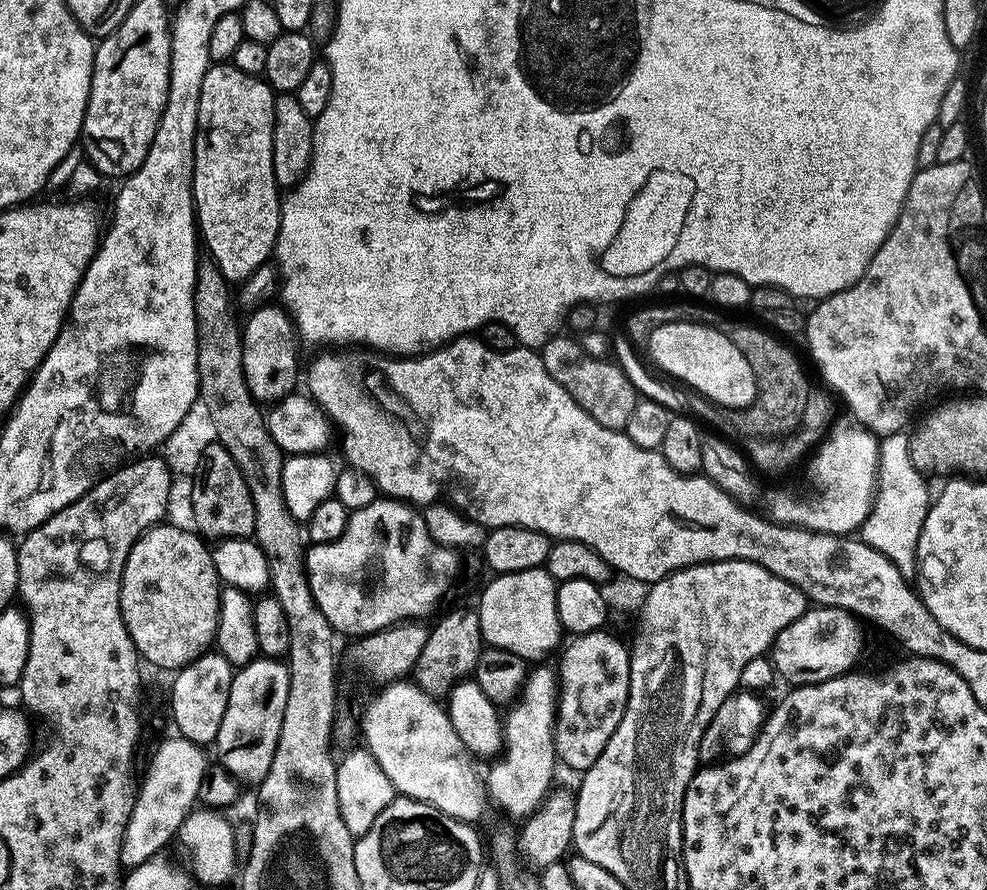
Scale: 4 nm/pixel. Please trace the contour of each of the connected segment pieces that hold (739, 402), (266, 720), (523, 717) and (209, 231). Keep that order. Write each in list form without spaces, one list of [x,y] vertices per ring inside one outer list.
[[[676,320],[672,324],[658,326],[649,335],[646,352],[652,355],[653,362],[662,371],[689,384],[693,393],[703,396],[721,409],[749,408],[756,400],[756,379],[750,370],[750,362],[746,362],[731,335],[719,330],[719,327],[691,320]]]
[[[257,655],[248,664],[239,665],[233,671],[230,682],[230,699],[226,702],[226,714],[222,714],[222,726],[214,741],[214,749],[220,755],[219,767],[225,768],[235,780],[245,785],[259,785],[274,762],[274,750],[278,746],[278,734],[282,730],[282,714],[286,710],[286,698],[290,694],[290,672],[283,659]]]
[[[536,666],[529,671],[528,675],[524,678],[524,687],[520,690],[520,695],[512,701],[510,707],[503,713],[502,723],[504,726],[504,746],[502,751],[491,761],[492,764],[488,768],[488,776],[486,772],[486,795],[493,805],[497,804],[502,811],[508,816],[520,816],[519,818],[527,818],[540,807],[541,802],[545,800],[548,793],[553,791],[554,783],[552,779],[556,776],[556,768],[558,769],[558,761],[556,759],[556,743],[554,742],[554,734],[556,733],[556,706],[560,703],[560,677],[557,669],[540,668],[544,666]]]
[[[231,62],[213,63],[206,70],[206,78],[202,78],[202,98],[198,98],[198,130],[196,131],[194,166],[192,167],[192,205],[196,208],[199,239],[202,241],[203,247],[204,244],[208,247],[207,255],[230,282],[248,280],[250,274],[254,274],[263,264],[267,264],[273,259],[276,250],[282,199],[282,189],[274,178],[274,102],[276,97],[277,93],[273,91],[266,79],[246,74],[246,70],[238,70]]]

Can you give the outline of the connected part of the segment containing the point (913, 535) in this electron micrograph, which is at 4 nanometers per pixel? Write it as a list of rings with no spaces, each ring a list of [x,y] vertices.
[[[896,433],[880,440],[879,470],[876,475],[876,496],[870,514],[858,529],[859,539],[886,555],[899,568],[903,577],[913,579],[916,567],[917,538],[925,524],[932,501],[927,477],[914,466],[909,452],[909,435]]]

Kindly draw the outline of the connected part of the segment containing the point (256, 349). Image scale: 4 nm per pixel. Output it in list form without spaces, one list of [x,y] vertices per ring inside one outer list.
[[[276,302],[251,309],[252,317],[242,324],[242,370],[246,386],[257,402],[275,402],[297,391],[296,379],[301,379],[300,348],[296,325],[293,324],[288,309]]]

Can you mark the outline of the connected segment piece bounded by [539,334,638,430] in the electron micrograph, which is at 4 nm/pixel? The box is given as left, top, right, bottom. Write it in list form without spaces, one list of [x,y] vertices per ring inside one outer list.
[[[557,334],[543,341],[539,354],[550,378],[554,378],[554,382],[558,382],[558,386],[562,386],[562,390],[566,390],[566,394],[570,394],[570,398],[574,398],[574,402],[594,418],[594,422],[621,430],[626,422],[630,422],[638,393],[618,363],[586,354],[579,339],[568,334]]]

